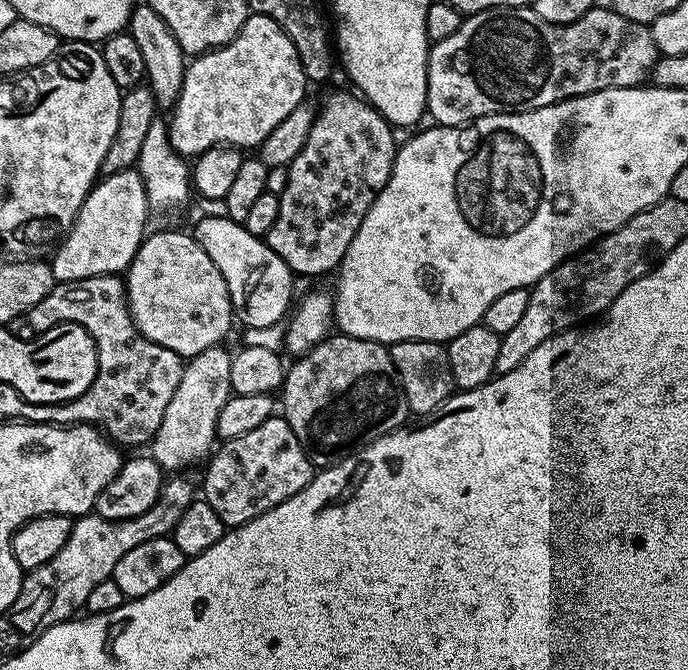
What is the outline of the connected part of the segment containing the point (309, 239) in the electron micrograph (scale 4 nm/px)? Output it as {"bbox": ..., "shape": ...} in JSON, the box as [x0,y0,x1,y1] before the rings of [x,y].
{"bbox":[266,92,398,277],"shape":[[[332,92],[325,98],[324,105],[319,105],[316,121],[310,126],[310,134],[306,138],[302,150],[298,150],[298,158],[294,158],[287,167],[286,190],[282,190],[282,194],[279,196],[278,219],[274,222],[274,226],[270,226],[266,237],[270,250],[274,250],[274,254],[278,254],[278,258],[282,258],[282,262],[286,262],[288,269],[297,277],[324,276],[327,272],[332,274],[339,269],[346,250],[350,250],[350,242],[354,242],[354,234],[358,234],[358,226],[362,226],[362,218],[366,218],[374,198],[378,198],[378,194],[384,189],[390,178],[390,170],[394,166],[394,158],[398,147],[398,139],[396,140],[395,134],[397,135],[393,125],[385,120],[384,115],[359,95],[353,94],[351,96],[348,92]]]}

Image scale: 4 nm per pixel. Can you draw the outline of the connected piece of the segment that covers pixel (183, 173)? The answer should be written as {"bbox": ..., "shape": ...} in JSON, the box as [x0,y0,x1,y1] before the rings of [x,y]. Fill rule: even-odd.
{"bbox":[136,118,192,236],"shape":[[[158,118],[150,124],[136,163],[137,172],[143,178],[147,190],[149,219],[144,227],[145,236],[167,231],[178,212],[192,198],[191,169],[187,159],[173,150],[167,123]]]}

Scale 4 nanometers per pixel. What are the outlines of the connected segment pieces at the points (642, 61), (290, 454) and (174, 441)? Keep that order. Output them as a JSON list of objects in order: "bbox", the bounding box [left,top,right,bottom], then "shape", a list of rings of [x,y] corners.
[{"bbox":[428,6,658,128],"shape":[[[597,6],[591,8],[578,22],[555,24],[546,22],[546,18],[538,18],[535,7],[527,8],[491,8],[485,12],[473,12],[467,18],[461,19],[458,30],[450,34],[450,38],[435,41],[428,49],[428,107],[429,117],[433,116],[437,125],[446,128],[458,128],[483,116],[493,116],[499,112],[529,112],[542,106],[557,104],[559,100],[569,100],[575,96],[585,96],[607,88],[638,88],[651,77],[652,67],[656,64],[658,53],[654,46],[651,27],[647,24],[630,22],[630,18],[622,18],[622,14],[613,12],[611,7]]]},{"bbox":[202,414,314,530],"shape":[[[280,414],[250,430],[250,434],[242,434],[242,438],[223,441],[211,453],[206,466],[202,498],[214,509],[214,514],[222,518],[228,530],[242,526],[286,502],[286,498],[305,488],[314,475],[314,465],[302,442],[298,442],[294,430],[290,430]]]},{"bbox":[150,346,233,473],"shape":[[[213,346],[202,350],[202,354],[187,357],[178,390],[174,390],[166,406],[166,415],[162,418],[162,426],[158,426],[158,434],[150,441],[150,455],[165,473],[183,473],[183,468],[199,460],[205,461],[217,447],[218,414],[222,414],[222,406],[226,406],[229,396],[233,395],[230,386],[231,361],[232,352],[224,346]]]}]

